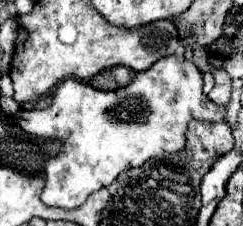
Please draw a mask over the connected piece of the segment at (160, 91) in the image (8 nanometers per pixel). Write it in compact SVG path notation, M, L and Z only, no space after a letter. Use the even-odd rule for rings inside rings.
M165 56L159 62L155 62L149 70L137 72L133 82L117 92L101 92L75 78L61 82L55 90L53 104L49 108L27 112L27 116L21 116L19 112L17 116L17 124L29 134L59 138L63 142L63 152L47 162L45 170L47 180L41 192L41 202L57 208L77 208L87 200L89 194L113 184L113 180L121 172L137 168L139 164L145 164L151 158L173 154L179 152L179 148L185 148L185 130L191 120L201 120L201 122L225 120L225 108L213 104L201 92L201 88L203 88L203 76L197 70L197 66L191 60L177 56Z

